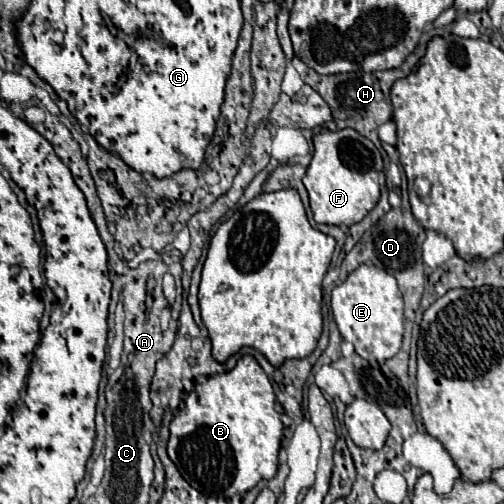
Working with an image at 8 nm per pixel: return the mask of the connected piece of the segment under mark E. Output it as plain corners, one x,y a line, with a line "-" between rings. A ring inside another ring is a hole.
362,264
356,268
340,286
332,290
332,314
338,324
338,330
346,342
350,342
356,348
356,354
360,354
364,360
390,360
392,356
398,354
402,346
402,334
404,334
404,304
402,304
402,294
398,290
396,278
390,276
388,272

